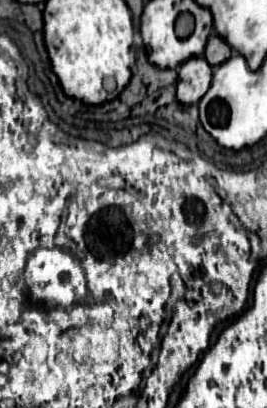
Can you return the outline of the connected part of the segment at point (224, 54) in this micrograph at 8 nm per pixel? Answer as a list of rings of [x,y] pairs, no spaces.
[[[211,35],[211,39],[207,41],[207,47],[205,47],[203,57],[207,59],[207,63],[211,67],[217,67],[217,65],[221,65],[223,61],[227,61],[231,57],[231,47],[221,37]]]

